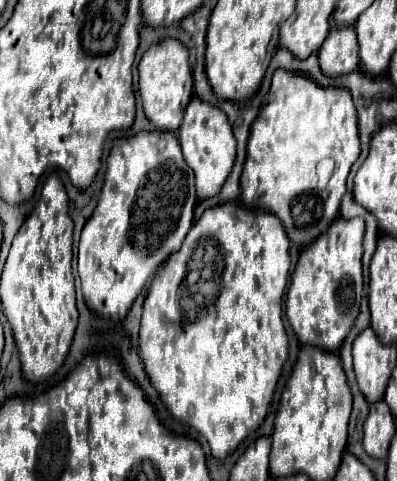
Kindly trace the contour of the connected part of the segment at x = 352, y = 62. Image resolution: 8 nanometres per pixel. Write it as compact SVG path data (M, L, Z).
M333 27L329 31L329 37L323 41L321 49L317 51L319 65L323 73L329 73L329 77L351 73L359 67L359 47L355 29L337 29Z

